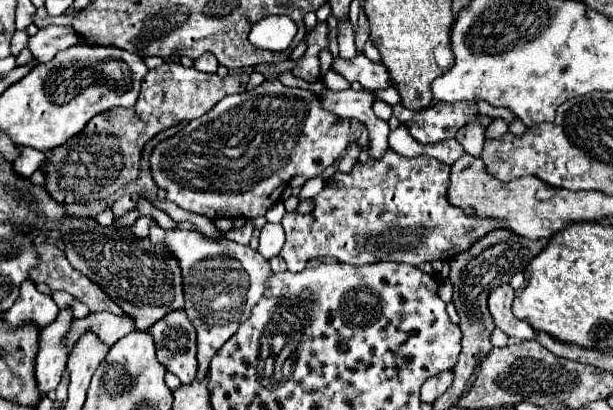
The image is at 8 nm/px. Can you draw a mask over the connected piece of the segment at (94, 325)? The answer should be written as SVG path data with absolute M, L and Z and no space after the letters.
M90 313L84 319L76 319L72 331L68 333L70 349L84 331L94 331L106 345L114 345L118 339L134 331L134 319L130 315L114 313Z

